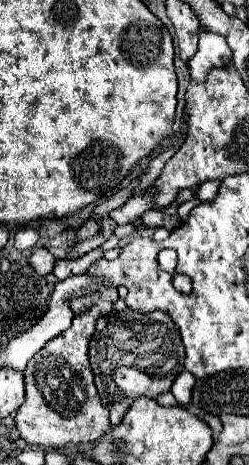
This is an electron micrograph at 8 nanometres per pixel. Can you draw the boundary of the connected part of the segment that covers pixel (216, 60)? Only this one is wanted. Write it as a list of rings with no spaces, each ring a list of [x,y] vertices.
[[[204,31],[200,33],[200,43],[198,43],[198,51],[196,55],[188,61],[190,67],[190,75],[192,79],[200,79],[206,77],[206,69],[212,67],[224,67],[232,61],[232,51],[226,43],[226,39],[222,35]]]

